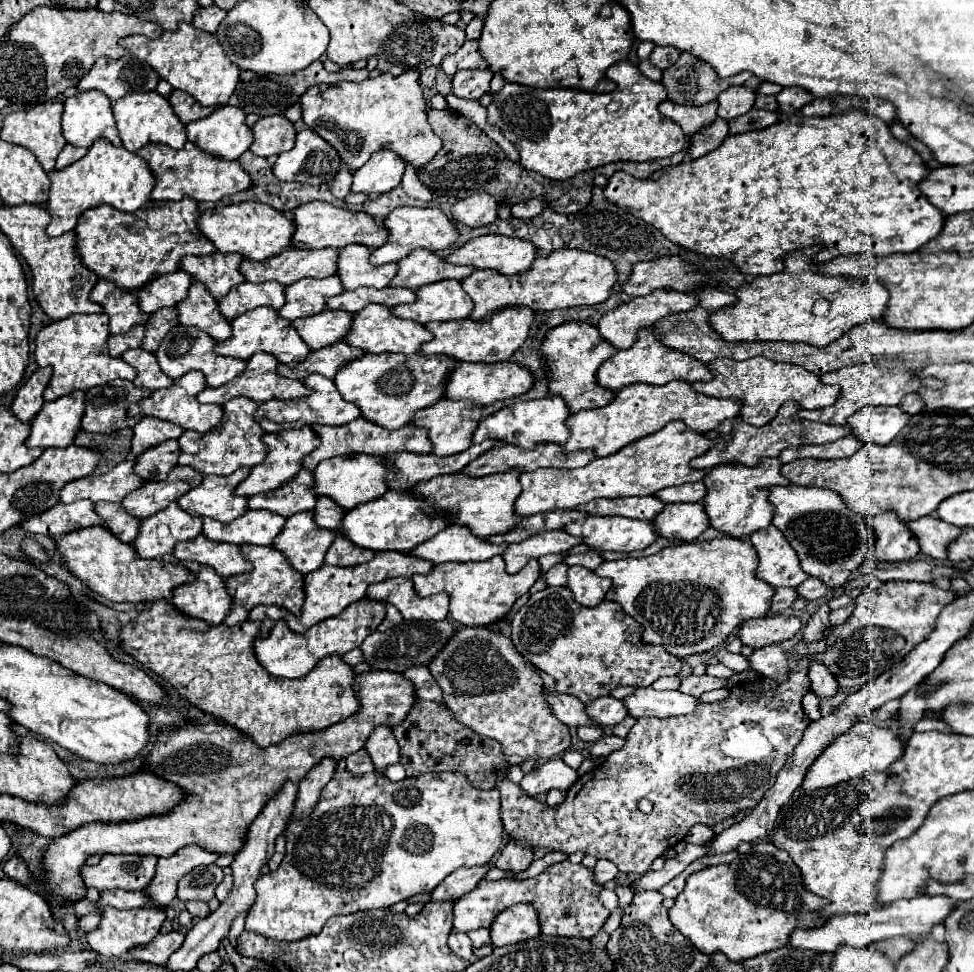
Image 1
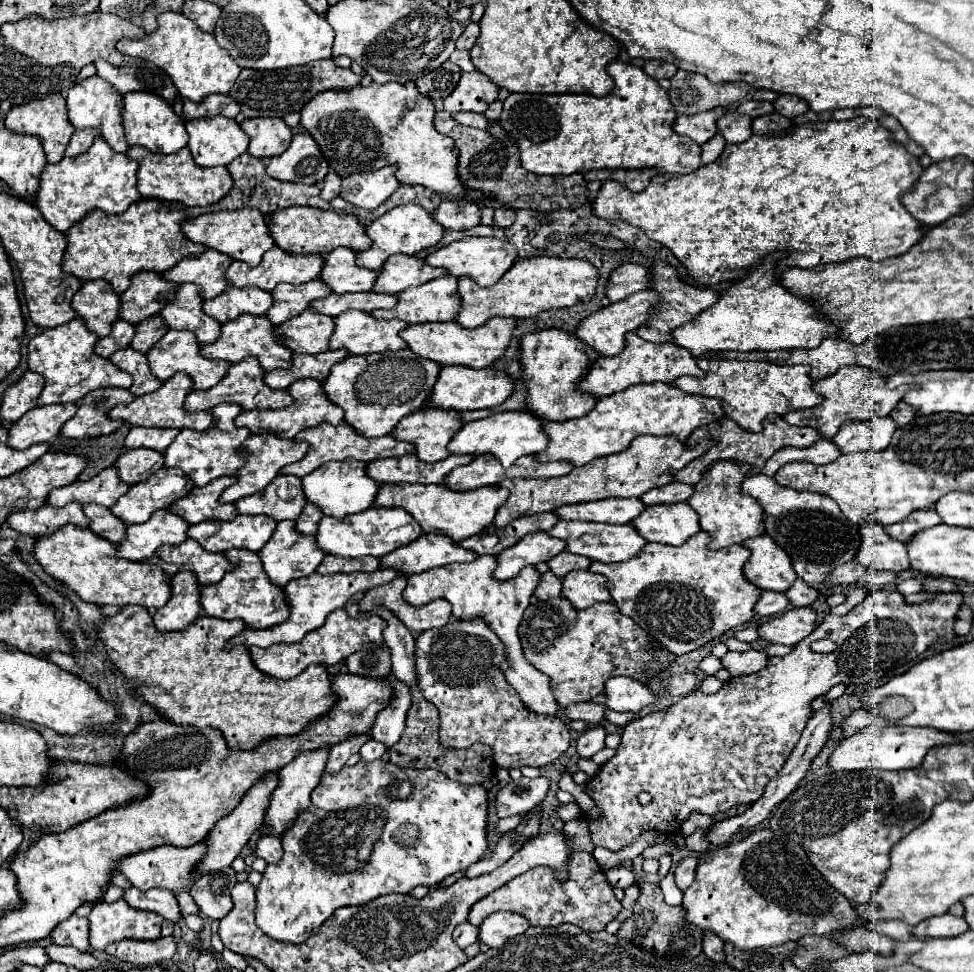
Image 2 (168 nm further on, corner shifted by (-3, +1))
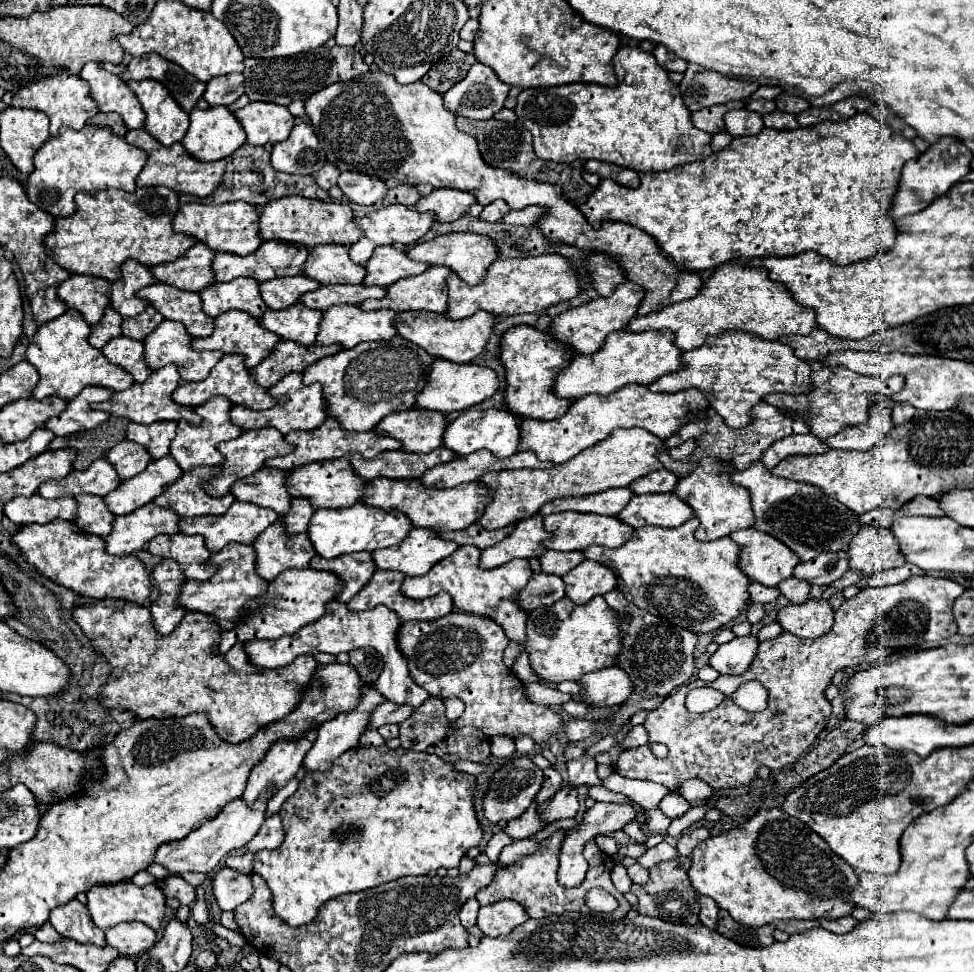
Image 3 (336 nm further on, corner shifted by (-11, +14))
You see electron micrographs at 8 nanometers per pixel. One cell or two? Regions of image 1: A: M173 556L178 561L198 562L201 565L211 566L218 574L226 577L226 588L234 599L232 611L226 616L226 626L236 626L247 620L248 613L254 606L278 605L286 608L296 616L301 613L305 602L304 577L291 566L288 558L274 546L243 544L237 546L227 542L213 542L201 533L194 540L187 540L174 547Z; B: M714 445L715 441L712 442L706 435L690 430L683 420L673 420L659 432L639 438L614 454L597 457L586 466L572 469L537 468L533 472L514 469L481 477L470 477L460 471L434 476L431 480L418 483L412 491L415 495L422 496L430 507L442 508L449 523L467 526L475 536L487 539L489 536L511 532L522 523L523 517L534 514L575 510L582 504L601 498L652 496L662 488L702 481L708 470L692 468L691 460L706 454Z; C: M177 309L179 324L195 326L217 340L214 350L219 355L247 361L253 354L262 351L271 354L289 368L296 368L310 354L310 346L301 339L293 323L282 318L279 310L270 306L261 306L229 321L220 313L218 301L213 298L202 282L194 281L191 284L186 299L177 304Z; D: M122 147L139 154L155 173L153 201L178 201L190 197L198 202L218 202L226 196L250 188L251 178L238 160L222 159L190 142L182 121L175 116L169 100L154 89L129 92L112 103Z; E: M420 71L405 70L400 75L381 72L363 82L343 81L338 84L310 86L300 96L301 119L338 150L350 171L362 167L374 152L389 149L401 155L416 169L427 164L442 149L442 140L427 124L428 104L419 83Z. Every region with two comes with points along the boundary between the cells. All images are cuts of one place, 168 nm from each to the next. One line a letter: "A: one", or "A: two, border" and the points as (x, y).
A: two, border (241, 546), (241, 554), (250, 563), (250, 571), (231, 575), (227, 579)
B: two, border (523, 471), (519, 475), (519, 496), (514, 502), (514, 509), (523, 516)
C: two, border (231, 321), (230, 335), (217, 342)
D: two, border (189, 141), (178, 149), (162, 143), (150, 142), (134, 152)
E: one

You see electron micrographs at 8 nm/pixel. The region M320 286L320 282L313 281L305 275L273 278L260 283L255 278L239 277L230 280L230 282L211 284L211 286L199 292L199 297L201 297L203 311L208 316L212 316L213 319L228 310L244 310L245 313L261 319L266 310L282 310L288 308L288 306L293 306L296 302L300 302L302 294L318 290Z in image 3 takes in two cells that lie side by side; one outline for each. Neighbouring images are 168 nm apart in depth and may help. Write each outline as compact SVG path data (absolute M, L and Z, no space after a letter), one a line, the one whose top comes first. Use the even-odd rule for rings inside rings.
M305 275L279 277L260 282L262 301L268 309L282 310L300 302L302 294L318 290L320 282L313 281Z
M239 277L230 282L216 282L199 292L203 311L215 319L228 310L244 310L261 319L268 306L262 301L260 283L255 278Z

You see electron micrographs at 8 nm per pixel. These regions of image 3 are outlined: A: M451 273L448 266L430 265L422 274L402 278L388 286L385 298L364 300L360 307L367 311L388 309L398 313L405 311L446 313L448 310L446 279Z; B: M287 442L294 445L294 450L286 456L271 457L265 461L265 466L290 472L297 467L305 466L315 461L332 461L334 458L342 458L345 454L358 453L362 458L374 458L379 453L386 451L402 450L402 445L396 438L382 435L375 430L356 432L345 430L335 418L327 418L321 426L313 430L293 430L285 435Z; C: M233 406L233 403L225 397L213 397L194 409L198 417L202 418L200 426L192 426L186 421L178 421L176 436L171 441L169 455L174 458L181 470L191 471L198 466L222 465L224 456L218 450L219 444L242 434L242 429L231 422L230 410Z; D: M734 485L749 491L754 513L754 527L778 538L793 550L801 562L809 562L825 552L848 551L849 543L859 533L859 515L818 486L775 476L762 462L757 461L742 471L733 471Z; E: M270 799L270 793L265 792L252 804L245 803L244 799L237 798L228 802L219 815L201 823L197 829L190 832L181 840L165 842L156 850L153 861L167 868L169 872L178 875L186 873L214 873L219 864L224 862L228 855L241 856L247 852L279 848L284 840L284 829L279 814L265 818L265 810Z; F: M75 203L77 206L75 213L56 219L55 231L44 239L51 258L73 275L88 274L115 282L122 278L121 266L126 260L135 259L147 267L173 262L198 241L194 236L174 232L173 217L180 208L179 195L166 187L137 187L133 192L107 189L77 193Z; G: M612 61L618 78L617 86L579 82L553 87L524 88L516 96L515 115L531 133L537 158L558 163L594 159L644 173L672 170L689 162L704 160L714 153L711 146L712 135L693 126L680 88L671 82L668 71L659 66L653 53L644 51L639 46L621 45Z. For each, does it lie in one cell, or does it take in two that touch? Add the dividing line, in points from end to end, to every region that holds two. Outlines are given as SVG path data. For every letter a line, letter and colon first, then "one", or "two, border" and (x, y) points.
A: one
B: one
C: one
D: one
E: two, border (266, 818), (251, 839), (240, 848), (233, 850), (230, 854)
F: one
G: one

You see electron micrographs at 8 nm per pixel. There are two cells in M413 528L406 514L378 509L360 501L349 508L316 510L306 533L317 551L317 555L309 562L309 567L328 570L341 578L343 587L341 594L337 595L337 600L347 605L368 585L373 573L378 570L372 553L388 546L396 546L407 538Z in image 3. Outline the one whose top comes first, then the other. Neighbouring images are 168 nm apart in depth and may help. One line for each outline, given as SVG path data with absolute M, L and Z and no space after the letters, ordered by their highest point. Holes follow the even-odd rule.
M357 502L354 506L341 509L316 510L307 530L317 555L327 560L351 553L373 553L388 546L396 546L405 540L414 526L406 514Z
M366 552L345 554L332 560L316 555L309 562L309 567L315 570L328 570L329 573L335 573L336 577L341 578L343 587L341 594L337 595L337 600L344 602L345 605L368 585L373 573L378 570L372 553Z

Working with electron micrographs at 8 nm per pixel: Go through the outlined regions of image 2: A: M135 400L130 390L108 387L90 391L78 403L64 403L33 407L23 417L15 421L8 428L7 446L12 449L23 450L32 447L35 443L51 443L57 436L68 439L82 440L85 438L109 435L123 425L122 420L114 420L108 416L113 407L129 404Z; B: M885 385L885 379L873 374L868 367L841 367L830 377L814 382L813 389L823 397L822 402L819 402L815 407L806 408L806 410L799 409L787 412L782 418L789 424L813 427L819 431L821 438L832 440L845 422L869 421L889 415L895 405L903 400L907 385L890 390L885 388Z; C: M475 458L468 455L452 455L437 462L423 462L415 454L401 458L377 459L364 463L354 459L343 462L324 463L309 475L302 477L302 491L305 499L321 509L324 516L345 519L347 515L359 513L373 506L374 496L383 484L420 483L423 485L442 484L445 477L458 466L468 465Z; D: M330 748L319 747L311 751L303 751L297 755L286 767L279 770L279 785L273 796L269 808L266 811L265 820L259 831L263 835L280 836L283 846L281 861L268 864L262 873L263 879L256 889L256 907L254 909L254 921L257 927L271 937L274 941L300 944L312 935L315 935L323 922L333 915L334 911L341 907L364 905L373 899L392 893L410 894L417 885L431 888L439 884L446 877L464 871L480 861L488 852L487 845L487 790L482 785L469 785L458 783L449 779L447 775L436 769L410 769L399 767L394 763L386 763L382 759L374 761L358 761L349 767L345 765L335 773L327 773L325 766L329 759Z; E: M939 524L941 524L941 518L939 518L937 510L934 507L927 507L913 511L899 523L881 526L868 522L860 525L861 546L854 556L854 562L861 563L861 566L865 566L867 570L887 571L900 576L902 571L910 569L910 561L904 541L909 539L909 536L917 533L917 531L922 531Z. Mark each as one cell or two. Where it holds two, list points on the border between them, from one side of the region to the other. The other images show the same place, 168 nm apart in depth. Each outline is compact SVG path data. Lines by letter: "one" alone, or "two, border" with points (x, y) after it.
A: two, border (78, 403), (74, 413), (62, 425), (59, 431), (60, 435)
B: one
C: two, border (367, 463), (365, 473), (380, 485)
D: two, border (325, 772), (310, 792), (309, 803), (279, 835)
E: two, border (884, 526), (884, 531), (891, 538), (903, 542)

